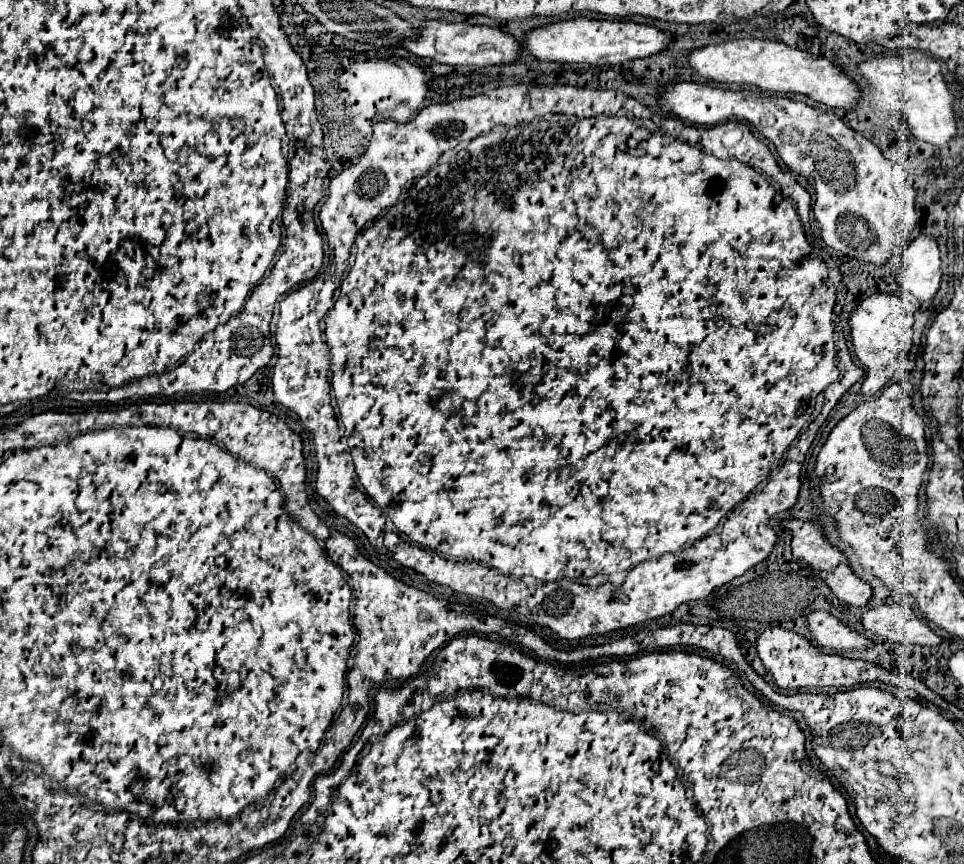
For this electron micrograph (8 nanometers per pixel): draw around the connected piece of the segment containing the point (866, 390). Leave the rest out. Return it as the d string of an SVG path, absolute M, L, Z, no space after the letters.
M877 293L859 301L849 325L851 339L859 361L867 367L867 377L861 385L861 395L875 395L899 369L903 359L909 359L911 353L911 337L913 337L913 313L915 309L905 309L899 295Z

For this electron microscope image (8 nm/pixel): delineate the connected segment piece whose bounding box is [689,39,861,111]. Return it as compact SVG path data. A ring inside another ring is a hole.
M743 39L733 43L717 43L693 51L689 55L689 63L701 77L709 81L755 85L763 91L773 93L801 93L833 109L853 111L861 101L859 85L851 77L847 77L837 65L823 57L813 57L811 53L787 47L779 41Z

